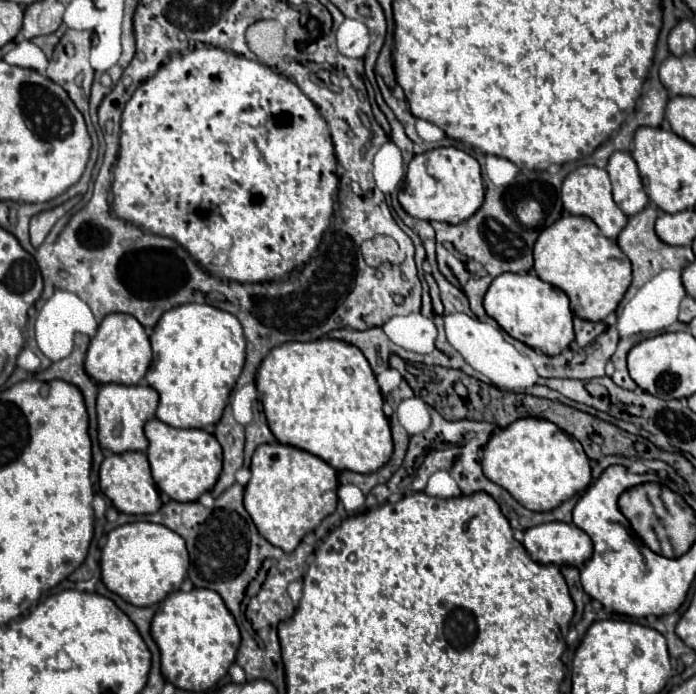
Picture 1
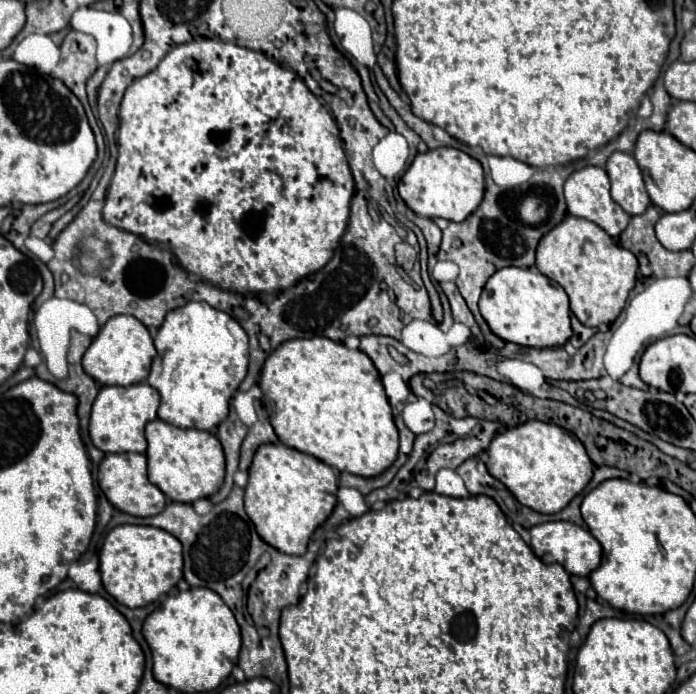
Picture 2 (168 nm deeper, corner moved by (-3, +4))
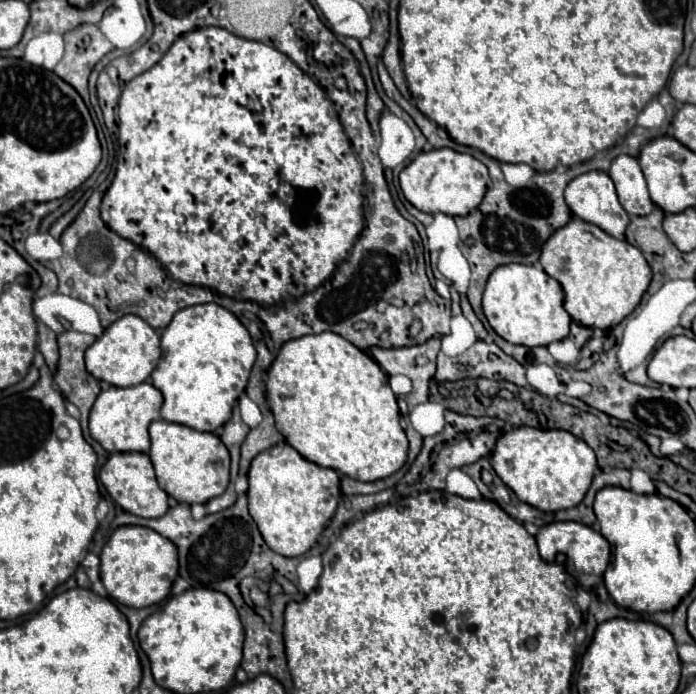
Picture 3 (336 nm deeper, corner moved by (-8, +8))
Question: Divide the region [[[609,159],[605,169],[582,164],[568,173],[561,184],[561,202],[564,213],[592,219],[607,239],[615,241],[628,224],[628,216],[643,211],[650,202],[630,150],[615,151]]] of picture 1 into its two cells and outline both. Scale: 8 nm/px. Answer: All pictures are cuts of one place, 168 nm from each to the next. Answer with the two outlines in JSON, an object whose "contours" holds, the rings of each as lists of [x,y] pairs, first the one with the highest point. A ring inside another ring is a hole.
{"contours":[[[[630,150],[615,151],[609,159],[606,172],[611,181],[614,201],[625,215],[636,215],[650,203],[636,161]]],[[[582,164],[566,175],[561,184],[561,202],[564,213],[592,219],[610,241],[615,241],[628,224],[628,216],[620,210],[612,196],[612,185],[606,168],[602,169],[595,164]]]]}

